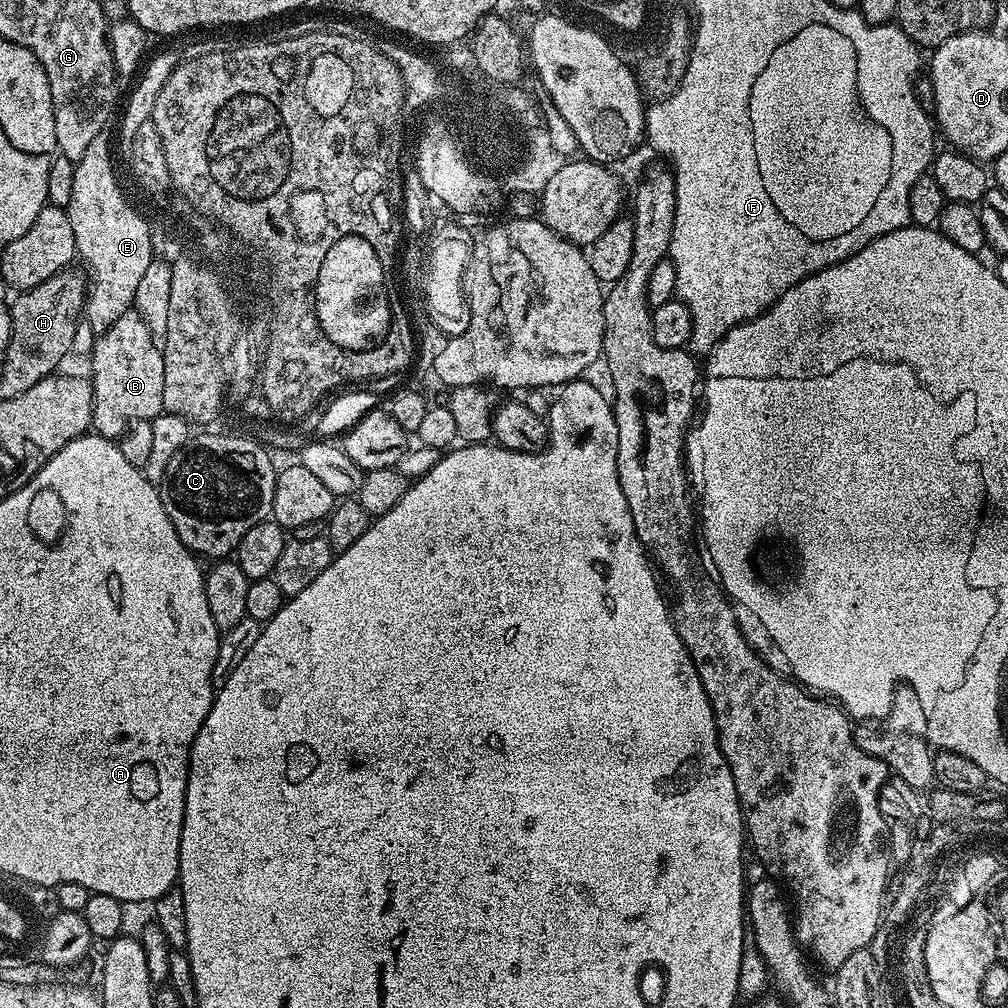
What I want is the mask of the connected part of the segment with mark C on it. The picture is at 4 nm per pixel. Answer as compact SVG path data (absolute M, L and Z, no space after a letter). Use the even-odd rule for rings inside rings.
M193 435L178 450L178 454L170 458L170 466L166 466L164 483L159 485L162 506L178 538L197 557L224 558L235 553L238 542L242 542L242 534L246 534L250 526L258 526L258 522L269 519L272 515L278 468L277 465L272 465L273 453L260 441L248 436Z

